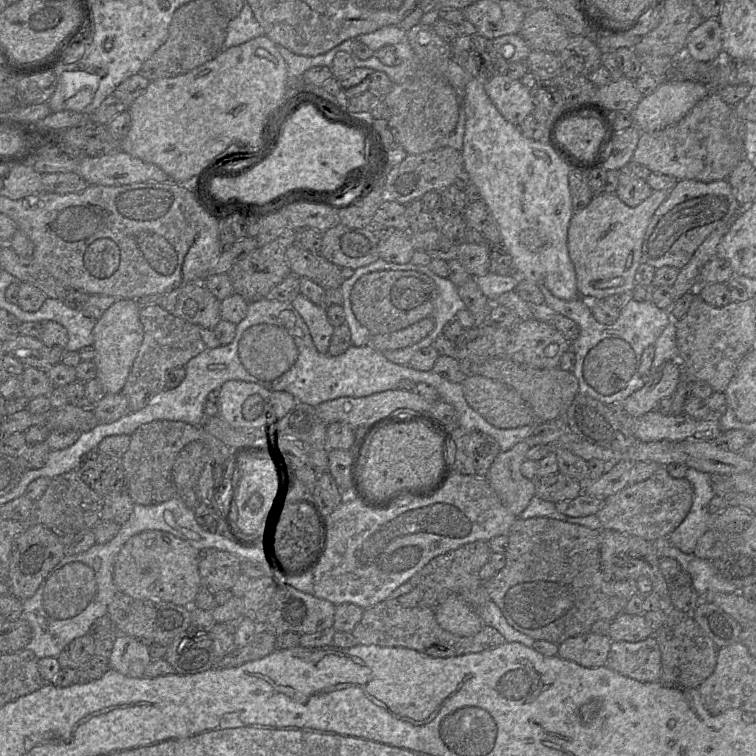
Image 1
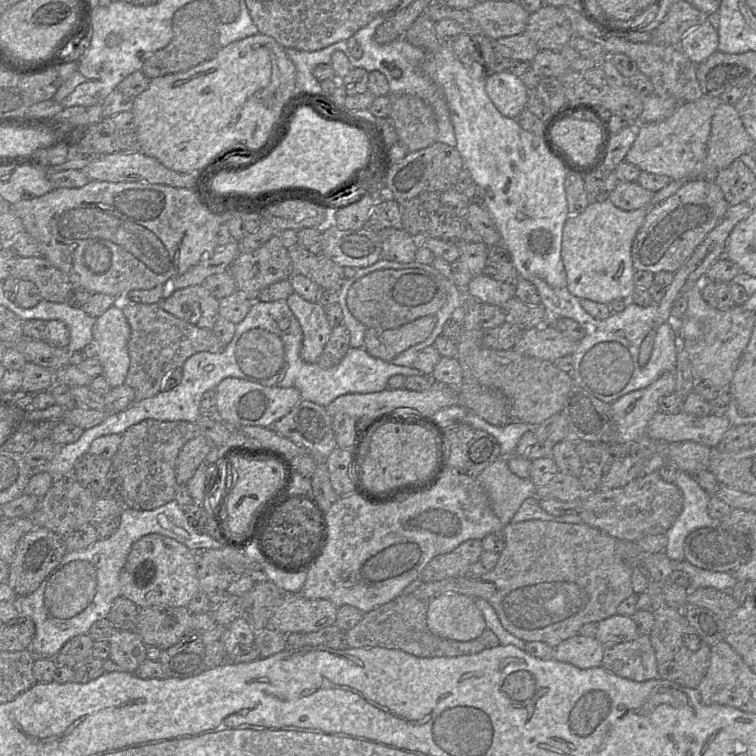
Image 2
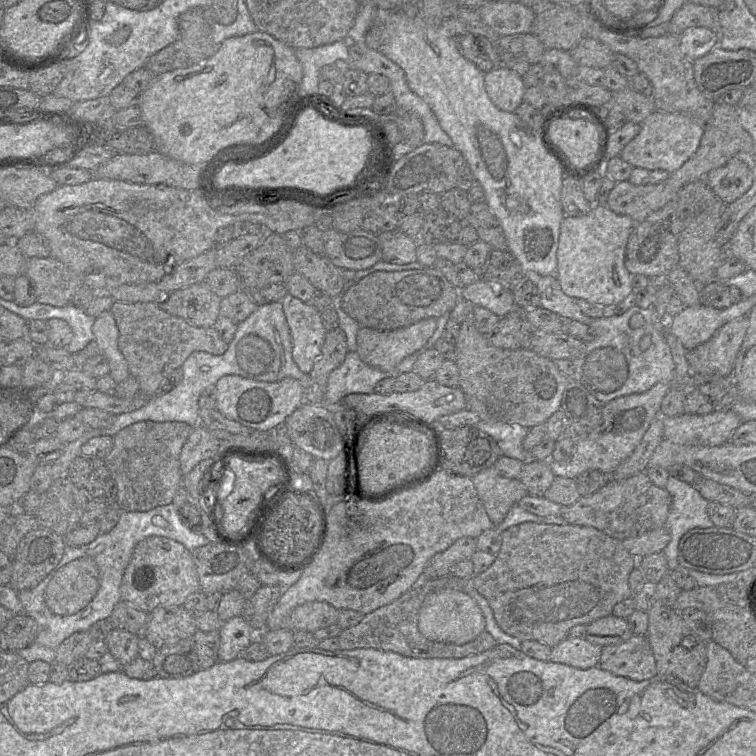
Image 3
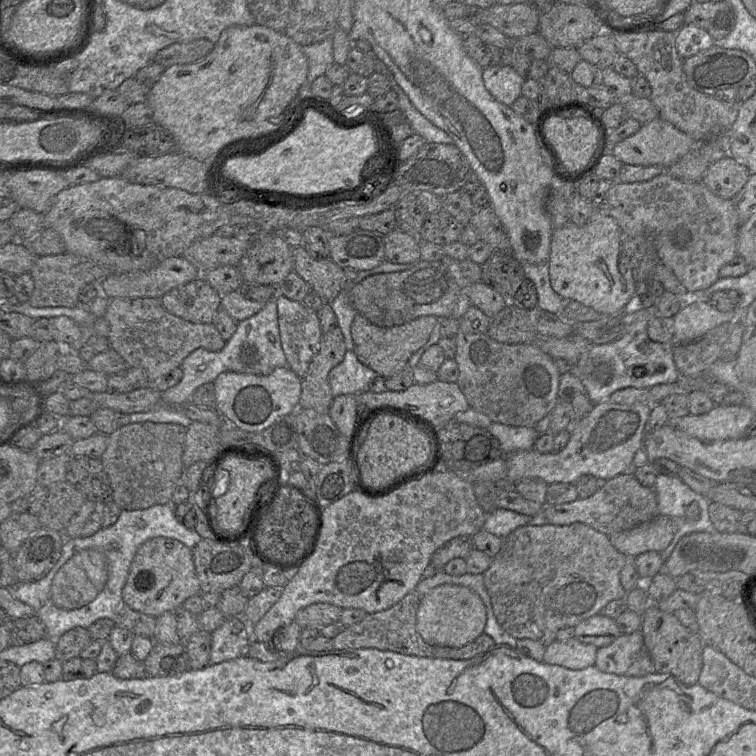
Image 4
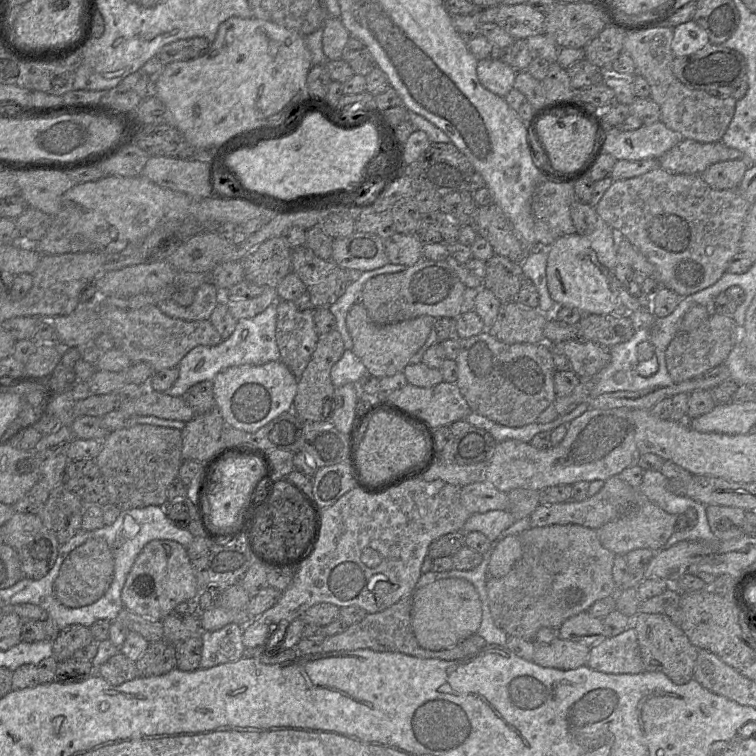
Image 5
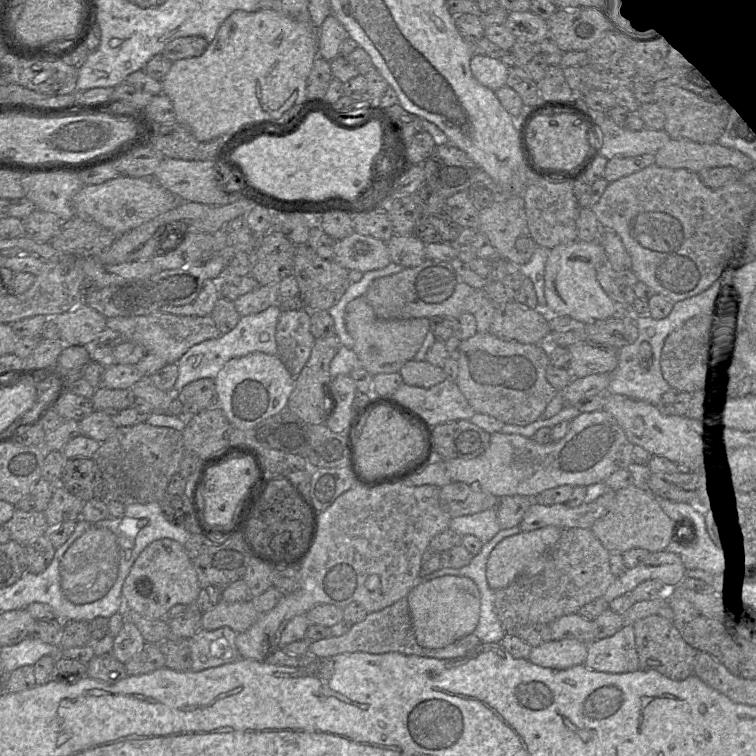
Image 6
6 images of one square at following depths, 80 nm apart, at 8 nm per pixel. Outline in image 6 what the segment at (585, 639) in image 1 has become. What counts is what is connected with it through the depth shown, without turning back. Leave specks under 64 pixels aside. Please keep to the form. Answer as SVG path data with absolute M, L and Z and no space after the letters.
M550 640L532 647L528 660L541 667L563 670L583 664L587 653L587 644L579 640Z

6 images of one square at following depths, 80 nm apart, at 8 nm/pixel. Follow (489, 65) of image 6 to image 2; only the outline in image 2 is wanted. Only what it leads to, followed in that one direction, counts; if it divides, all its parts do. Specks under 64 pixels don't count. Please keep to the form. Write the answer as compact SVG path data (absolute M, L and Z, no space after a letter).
M509 71L487 73L485 86L489 98L502 115L517 119L526 109L528 88L522 77L517 77Z

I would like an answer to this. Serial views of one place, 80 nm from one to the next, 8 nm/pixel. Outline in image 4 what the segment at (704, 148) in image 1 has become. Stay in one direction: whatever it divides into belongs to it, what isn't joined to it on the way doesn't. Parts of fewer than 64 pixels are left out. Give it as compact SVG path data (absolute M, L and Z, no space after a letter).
M657 117L652 121L642 124L640 129L633 135L618 142L613 147L611 153L623 164L658 165L667 169L694 149L698 143L670 122Z

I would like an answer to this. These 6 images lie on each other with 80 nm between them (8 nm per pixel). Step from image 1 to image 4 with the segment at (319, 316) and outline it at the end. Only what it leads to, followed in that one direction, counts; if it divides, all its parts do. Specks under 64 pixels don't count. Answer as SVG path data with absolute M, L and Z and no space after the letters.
M281 294L275 299L280 340L287 365L297 376L303 378L318 351L323 334L317 311Z

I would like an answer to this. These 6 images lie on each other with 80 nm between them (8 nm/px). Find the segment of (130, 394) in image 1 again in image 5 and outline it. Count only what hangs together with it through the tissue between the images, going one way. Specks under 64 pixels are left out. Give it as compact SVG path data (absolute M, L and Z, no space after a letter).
M99 304L103 331L114 340L114 348L126 353L132 363L147 362L154 372L178 367L181 359L196 346L216 346L223 338L210 320L186 321L163 313L158 305L122 310Z

